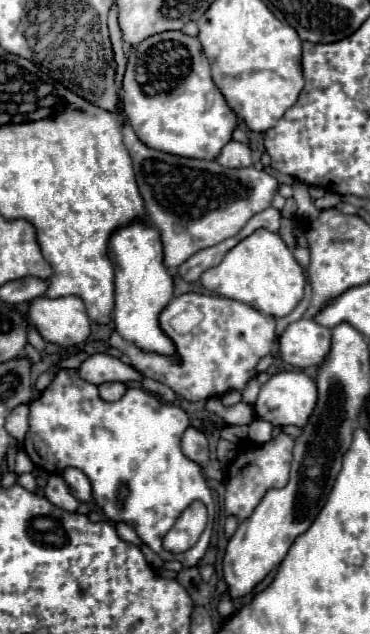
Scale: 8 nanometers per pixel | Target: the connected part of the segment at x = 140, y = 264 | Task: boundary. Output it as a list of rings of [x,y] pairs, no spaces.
[[[131,223],[117,229],[109,239],[109,259],[115,267],[115,331],[143,351],[175,357],[175,343],[159,327],[159,313],[173,299],[173,277],[163,265],[159,231],[151,223]]]

